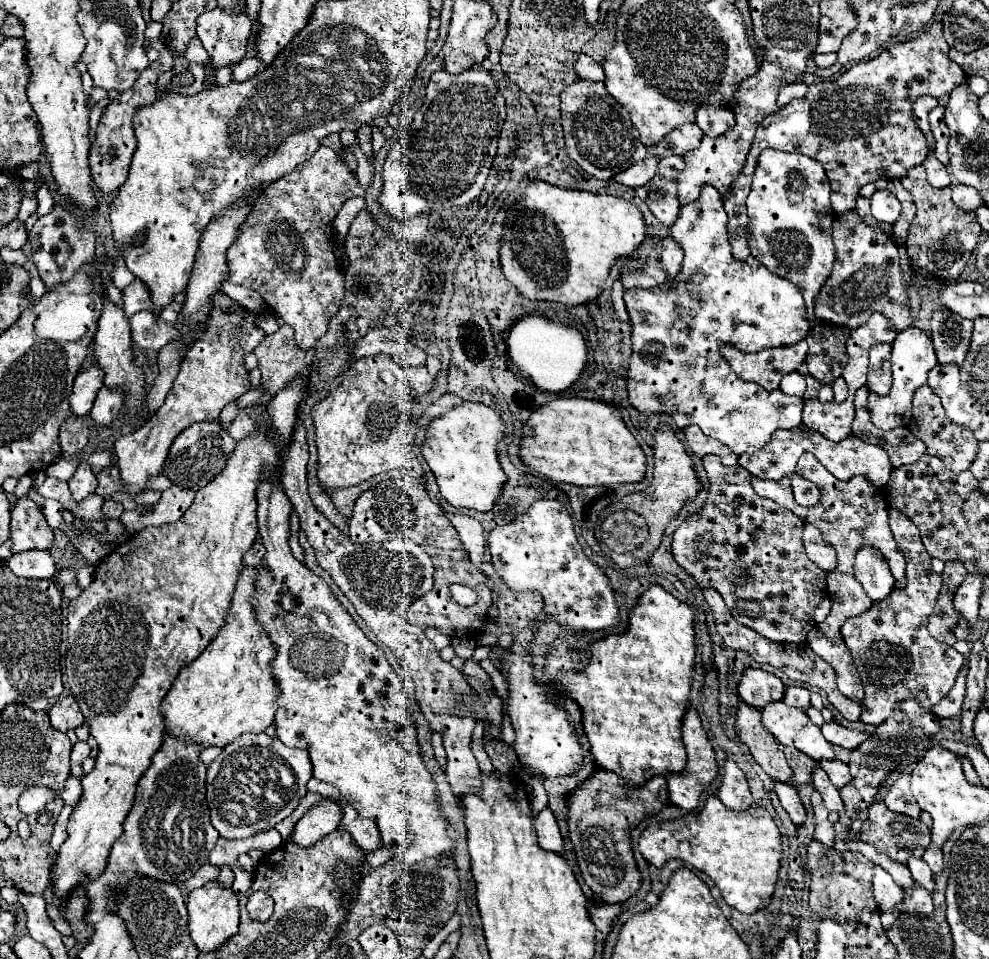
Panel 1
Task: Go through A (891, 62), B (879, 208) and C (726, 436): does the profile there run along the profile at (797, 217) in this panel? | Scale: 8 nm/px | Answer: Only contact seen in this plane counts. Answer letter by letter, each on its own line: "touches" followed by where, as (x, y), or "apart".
A: touches (823, 169)
B: apart
C: touches (791, 283)

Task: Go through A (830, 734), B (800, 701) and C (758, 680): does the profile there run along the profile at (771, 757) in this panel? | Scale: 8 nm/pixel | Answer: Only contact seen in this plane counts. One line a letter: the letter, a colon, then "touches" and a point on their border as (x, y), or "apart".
A: apart
B: apart
C: touches (751, 705)

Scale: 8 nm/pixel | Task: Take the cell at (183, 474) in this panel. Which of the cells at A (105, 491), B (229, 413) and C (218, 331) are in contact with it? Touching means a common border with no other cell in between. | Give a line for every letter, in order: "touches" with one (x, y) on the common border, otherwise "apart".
A: apart
B: touches (221, 424)
C: touches (179, 434)

